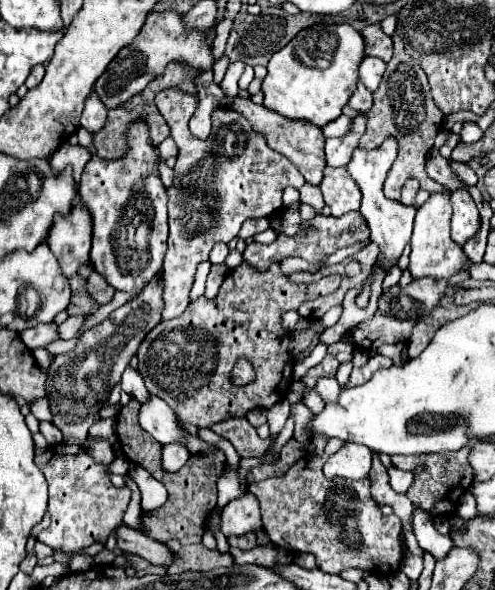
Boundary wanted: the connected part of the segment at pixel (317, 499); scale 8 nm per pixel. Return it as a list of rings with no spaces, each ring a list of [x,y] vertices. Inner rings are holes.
[[[328,454],[322,456],[306,456],[290,466],[290,474],[280,478],[268,478],[260,482],[250,482],[248,490],[258,496],[262,508],[262,528],[266,530],[270,542],[278,548],[290,552],[312,552],[316,556],[316,564],[322,572],[340,574],[346,568],[364,568],[368,572],[394,572],[400,568],[402,562],[402,546],[400,546],[400,530],[398,516],[384,516],[370,500],[370,480],[344,480],[336,484],[334,480],[326,480],[322,466],[328,460]]]

